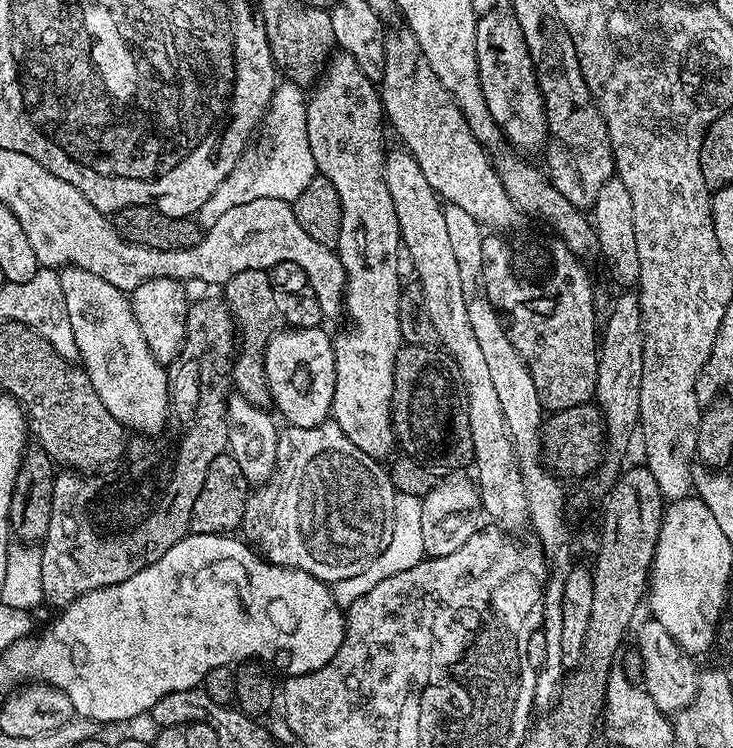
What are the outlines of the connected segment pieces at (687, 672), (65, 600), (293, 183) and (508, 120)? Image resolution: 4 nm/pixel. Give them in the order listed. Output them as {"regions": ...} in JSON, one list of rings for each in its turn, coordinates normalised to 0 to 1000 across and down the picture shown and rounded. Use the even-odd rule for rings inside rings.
{"regions":[[[[884,826],[873,841],[869,838],[865,865],[876,874],[876,885],[880,886],[879,908],[876,910],[877,924],[884,926],[888,940],[898,944],[909,955],[921,955],[933,947],[940,947],[947,939],[952,912],[955,910],[956,894],[950,893],[945,873],[930,869],[903,832]]],[[[289,400],[271,401],[258,410],[256,424],[251,432],[251,456],[246,471],[228,488],[229,563],[225,564],[222,575],[211,580],[191,580],[180,586],[186,588],[176,587],[166,614],[151,628],[142,628],[135,634],[111,634],[102,628],[78,630],[74,644],[74,671],[68,682],[68,703],[65,713],[59,719],[57,731],[53,734],[55,750],[57,751],[57,789],[60,791],[57,802],[61,809],[72,807],[72,814],[80,816],[123,789],[134,789],[145,783],[156,783],[161,778],[172,778],[172,773],[183,773],[183,767],[188,767],[188,762],[216,751],[216,746],[221,746],[221,741],[226,741],[226,735],[232,735],[232,730],[237,730],[251,717],[258,715],[259,687],[265,682],[265,671],[270,666],[270,660],[276,660],[276,644],[281,644],[281,628],[286,628],[286,618],[292,618],[292,612],[302,608],[311,596],[308,548],[311,547],[312,528],[318,523],[317,484],[322,480],[325,469],[325,445],[317,416],[311,413],[311,408],[306,405],[304,400]]],[[[396,106],[378,111],[366,138],[366,148],[360,151],[357,176],[366,180],[366,199],[362,201],[360,209],[340,207],[332,217],[322,219],[319,227],[308,233],[308,238],[303,238],[297,254],[292,254],[292,259],[286,259],[286,265],[281,265],[281,270],[276,270],[276,275],[267,282],[265,293],[274,306],[282,307],[286,302],[292,302],[292,297],[297,297],[303,286],[319,281],[319,275],[347,270],[347,265],[385,265],[401,270],[407,259],[412,259],[412,254],[417,254],[417,249],[423,249],[426,239],[434,234],[428,206],[423,206],[423,184],[417,179],[417,123],[411,114],[402,112]]],[[[678,8],[649,29],[649,71],[658,131],[682,170],[686,186],[715,203],[741,199],[748,184],[742,127],[731,108],[731,88],[723,78],[707,24],[692,9]]]]}

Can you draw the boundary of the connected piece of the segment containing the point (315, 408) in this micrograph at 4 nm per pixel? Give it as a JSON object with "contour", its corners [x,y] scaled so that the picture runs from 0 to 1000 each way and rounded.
{"contour":[[[393,439],[378,443],[377,448],[360,469],[363,511],[368,516],[368,527],[375,549],[387,555],[387,567],[400,572],[427,572],[443,566],[453,555],[456,537],[456,463],[454,451],[435,439]]]}

